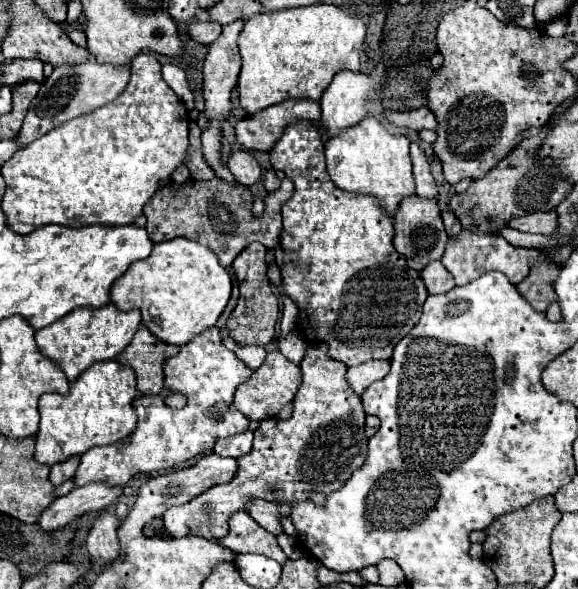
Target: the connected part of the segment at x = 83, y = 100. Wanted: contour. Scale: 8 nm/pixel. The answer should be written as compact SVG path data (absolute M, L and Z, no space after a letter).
M94 60L78 64L78 66L54 68L52 76L42 82L40 92L32 100L32 106L22 122L22 128L20 128L20 134L16 136L16 142L20 142L20 146L26 146L26 144L38 140L40 136L44 136L46 132L50 132L52 128L72 120L72 118L84 116L84 114L112 102L126 88L128 80L130 80L130 66L114 68L110 64L108 66L98 64Z

